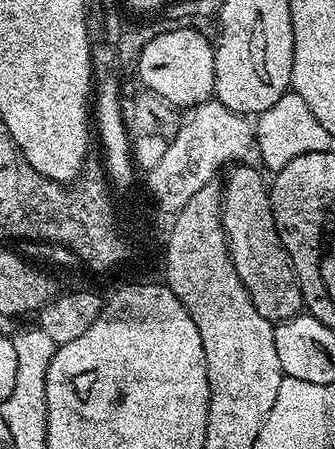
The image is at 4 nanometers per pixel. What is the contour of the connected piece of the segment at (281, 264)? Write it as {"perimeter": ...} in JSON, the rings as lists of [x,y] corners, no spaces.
{"perimeter":[[[248,163],[229,169],[232,170],[224,181],[224,198],[219,199],[218,208],[233,271],[249,293],[249,299],[259,315],[273,323],[289,321],[301,312],[300,288],[276,230],[272,204],[268,198],[269,186],[260,178],[261,170],[251,169]]]}

